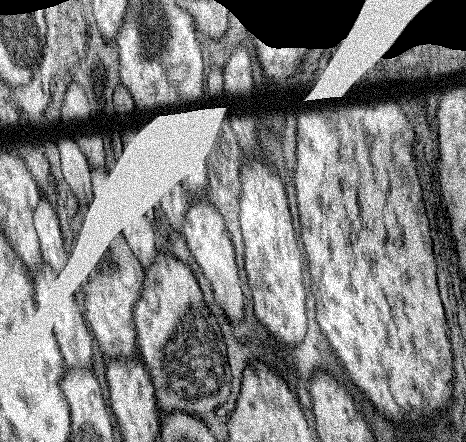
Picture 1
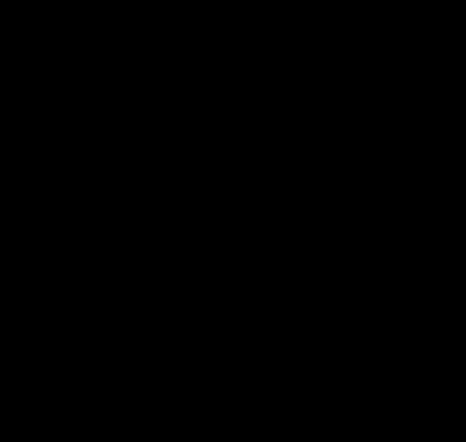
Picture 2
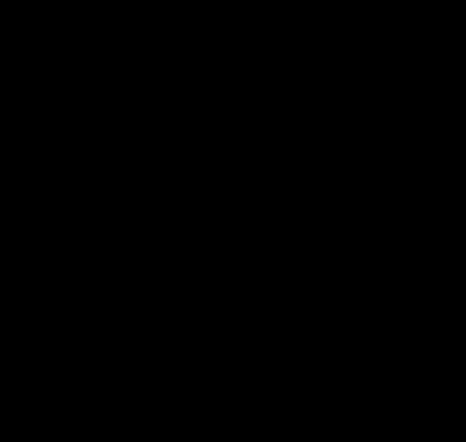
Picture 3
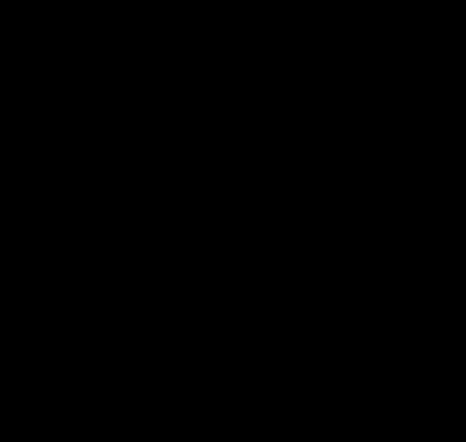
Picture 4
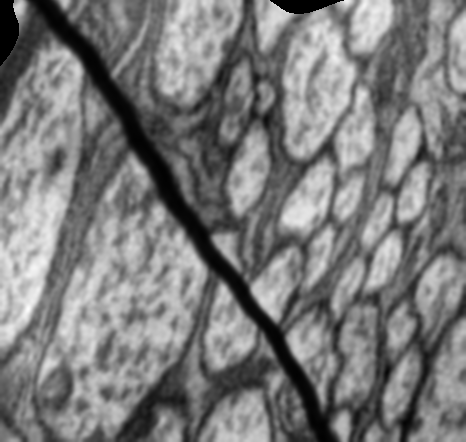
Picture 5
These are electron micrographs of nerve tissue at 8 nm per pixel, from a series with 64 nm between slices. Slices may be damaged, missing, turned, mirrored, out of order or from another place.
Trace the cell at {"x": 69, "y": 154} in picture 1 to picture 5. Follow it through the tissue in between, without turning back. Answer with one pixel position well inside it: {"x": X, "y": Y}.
{"x": 384, "y": 265}

